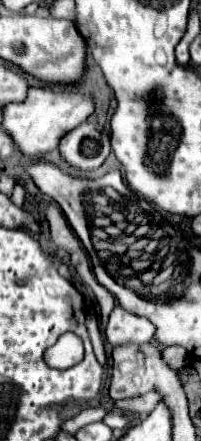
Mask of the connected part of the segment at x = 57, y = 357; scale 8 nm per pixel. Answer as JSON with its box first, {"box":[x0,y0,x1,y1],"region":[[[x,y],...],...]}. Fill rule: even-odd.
{"box":[45,333,83,369],"region":[[[65,333],[45,351],[45,363],[53,369],[69,369],[83,359],[83,341],[75,333]]]}

